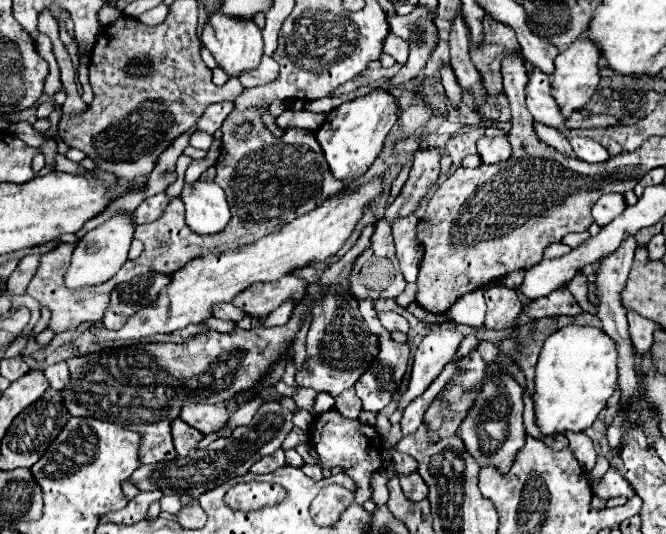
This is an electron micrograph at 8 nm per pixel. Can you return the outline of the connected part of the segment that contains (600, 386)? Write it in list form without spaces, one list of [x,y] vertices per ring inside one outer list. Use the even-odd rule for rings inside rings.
[[[563,326],[553,332],[539,354],[535,366],[535,424],[545,436],[555,432],[583,432],[605,408],[607,398],[617,388],[617,346],[599,328]]]

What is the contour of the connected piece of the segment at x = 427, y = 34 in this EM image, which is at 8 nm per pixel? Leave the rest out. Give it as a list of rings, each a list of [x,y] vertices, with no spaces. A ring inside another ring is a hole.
[[[415,6],[415,10],[407,16],[391,16],[389,26],[395,36],[405,38],[411,46],[407,64],[403,64],[403,68],[391,80],[391,84],[397,86],[411,80],[425,68],[425,62],[429,60],[437,42],[437,26],[435,16],[431,16],[423,6]]]

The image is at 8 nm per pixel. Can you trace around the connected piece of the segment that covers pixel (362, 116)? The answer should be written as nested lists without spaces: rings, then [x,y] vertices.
[[[373,90],[367,96],[345,102],[327,114],[325,124],[315,132],[315,138],[325,154],[333,178],[347,180],[363,176],[383,148],[383,140],[397,120],[397,102],[385,90]]]

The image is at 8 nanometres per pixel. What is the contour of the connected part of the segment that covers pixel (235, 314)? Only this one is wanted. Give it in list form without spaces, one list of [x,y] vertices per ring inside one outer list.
[[[215,304],[211,308],[211,316],[213,318],[221,318],[221,320],[241,320],[243,318],[243,312],[239,312],[239,308],[235,308],[233,304]]]

